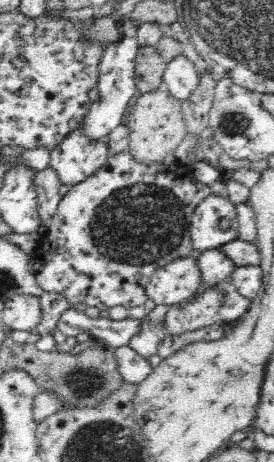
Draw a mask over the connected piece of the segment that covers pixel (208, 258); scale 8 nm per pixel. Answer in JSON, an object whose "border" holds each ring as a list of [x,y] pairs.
{"border":[[[221,247],[199,252],[197,263],[201,272],[201,288],[214,286],[216,282],[230,280],[231,272],[237,267],[223,253]]]}

